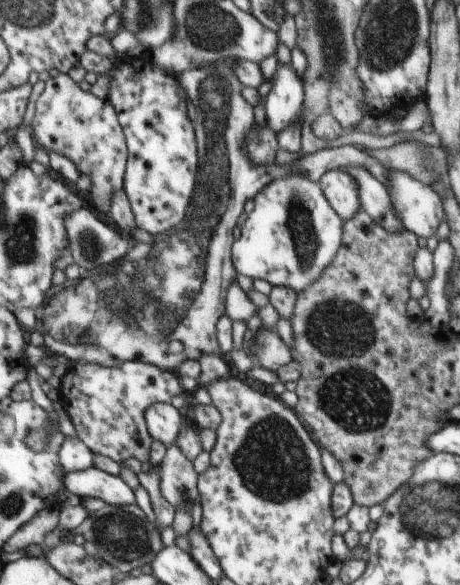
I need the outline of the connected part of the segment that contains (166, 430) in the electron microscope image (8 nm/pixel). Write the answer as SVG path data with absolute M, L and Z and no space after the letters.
M157 403L145 410L147 429L154 441L171 447L177 442L179 430L185 422L178 409L171 404Z

